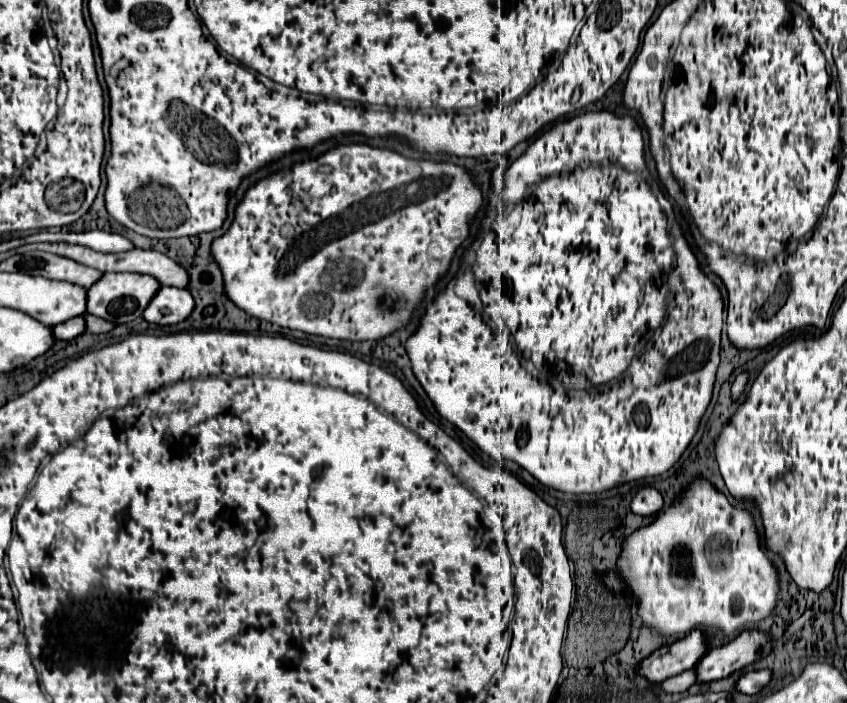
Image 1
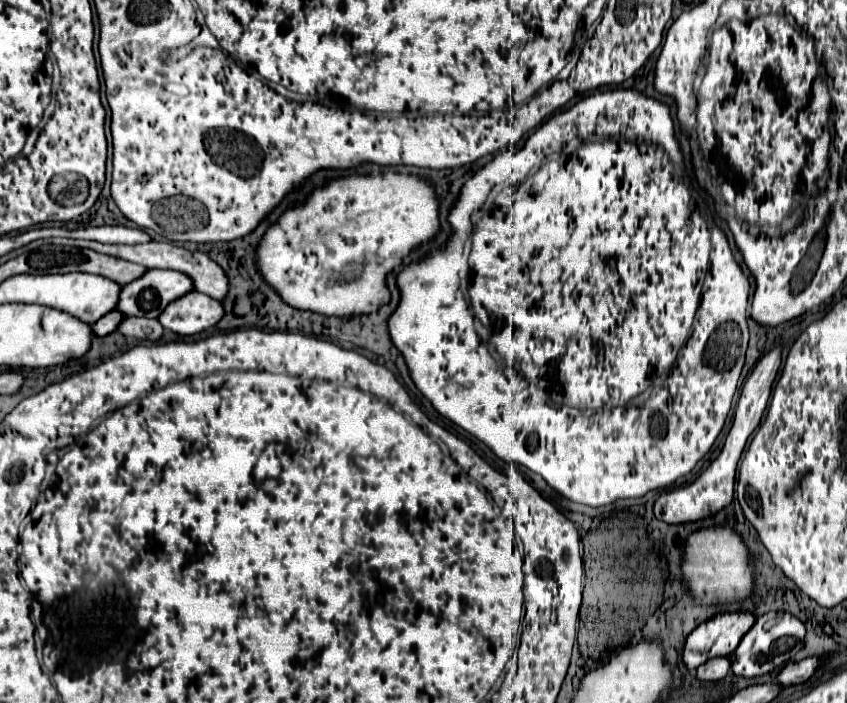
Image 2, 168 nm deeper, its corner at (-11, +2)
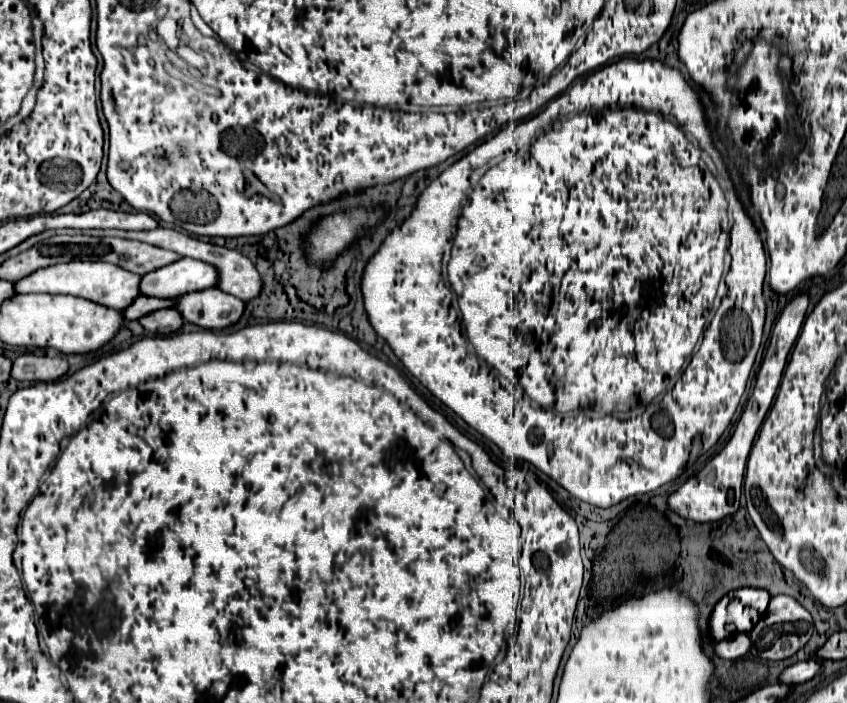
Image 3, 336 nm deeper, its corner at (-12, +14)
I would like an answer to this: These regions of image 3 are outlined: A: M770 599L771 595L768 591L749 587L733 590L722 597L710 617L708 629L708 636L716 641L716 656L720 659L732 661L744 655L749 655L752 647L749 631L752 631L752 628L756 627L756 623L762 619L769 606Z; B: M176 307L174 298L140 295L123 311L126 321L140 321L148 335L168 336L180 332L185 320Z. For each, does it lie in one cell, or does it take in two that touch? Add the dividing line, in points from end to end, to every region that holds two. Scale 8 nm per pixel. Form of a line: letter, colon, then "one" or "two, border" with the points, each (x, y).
A: two, border (748, 633), (740, 631), (716, 642)
B: two, border (174, 308), (157, 309), (154, 312), (146, 313), (140, 320)

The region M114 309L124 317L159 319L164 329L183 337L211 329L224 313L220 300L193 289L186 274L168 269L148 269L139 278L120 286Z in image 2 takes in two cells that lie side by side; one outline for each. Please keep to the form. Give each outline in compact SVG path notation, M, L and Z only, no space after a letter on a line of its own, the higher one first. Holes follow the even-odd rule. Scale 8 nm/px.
M148 269L146 273L139 275L139 278L120 286L114 309L124 317L158 319L169 302L174 302L174 300L184 296L187 292L191 292L191 290L194 290L192 280L182 272L168 269Z
M194 289L174 302L169 302L158 319L164 329L186 337L211 329L223 313L220 300Z

